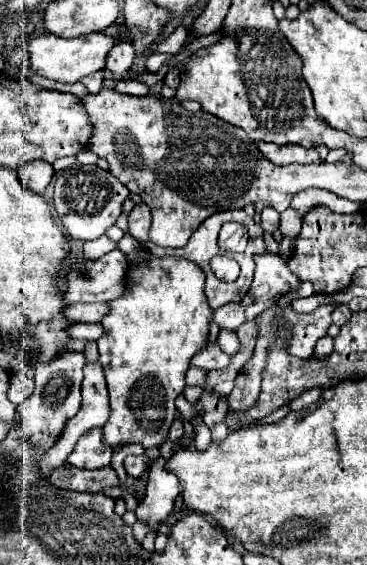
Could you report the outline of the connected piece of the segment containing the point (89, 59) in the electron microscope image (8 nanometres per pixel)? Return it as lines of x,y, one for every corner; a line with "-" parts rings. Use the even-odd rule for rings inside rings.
88,33
84,37
56,37
56,35
40,35
28,41
30,55
30,71
38,73
46,79
60,83
78,83
82,77
104,67
104,57
112,49
114,39
104,33

